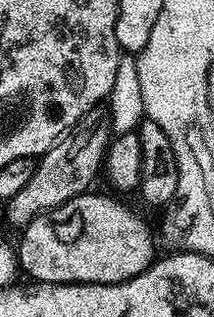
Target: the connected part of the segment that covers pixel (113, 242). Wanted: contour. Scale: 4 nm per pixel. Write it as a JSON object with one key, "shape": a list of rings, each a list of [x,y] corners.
{"shape":[[[89,192],[77,198],[66,200],[53,210],[39,214],[28,226],[23,227],[18,245],[18,266],[29,274],[29,279],[38,282],[89,282],[90,284],[118,284],[138,276],[148,269],[157,257],[158,251],[152,243],[148,226],[128,206],[123,206],[116,196],[107,198],[104,194]]]}

